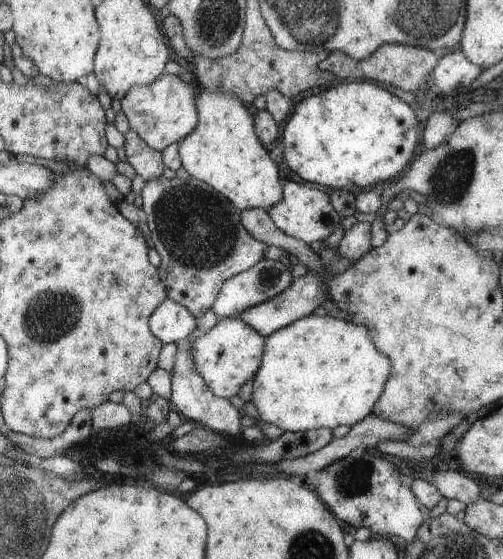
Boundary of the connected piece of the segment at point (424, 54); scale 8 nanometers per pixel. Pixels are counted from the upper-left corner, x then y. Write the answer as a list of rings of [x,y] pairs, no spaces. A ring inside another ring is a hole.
[[[386,43],[361,61],[338,51],[331,52],[326,60],[322,60],[322,70],[332,70],[334,74],[338,74],[338,78],[364,78],[364,80],[390,84],[405,91],[414,91],[423,86],[426,76],[432,72],[432,68],[436,68],[437,64],[438,56],[426,47]]]

